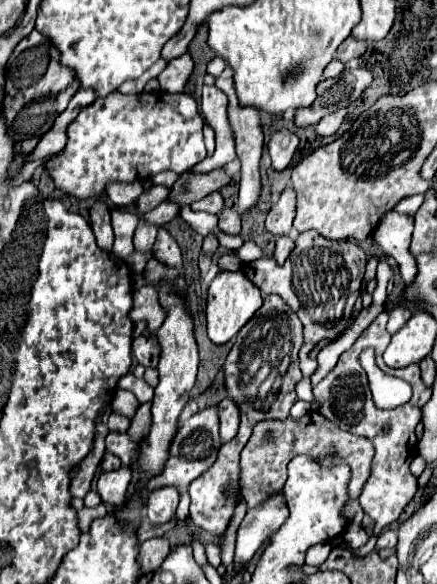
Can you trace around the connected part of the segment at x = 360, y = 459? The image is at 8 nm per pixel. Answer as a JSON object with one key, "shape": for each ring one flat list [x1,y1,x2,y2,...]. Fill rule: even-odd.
{"shape":[[307,412,299,420,295,420,293,416,287,416,287,420,263,420,255,424,253,434,249,442,245,444,241,452,241,460,239,460,241,496,247,500,249,508,265,500,267,494,273,494,283,488,287,478,287,462,299,454,311,456,319,460,319,464,347,464,351,468,351,480,347,490,351,498,357,498,369,476,373,444,363,436,355,436,355,434,339,430,333,422,323,418,319,412],[269,430,271,430,271,440,265,440,269,438]]}

